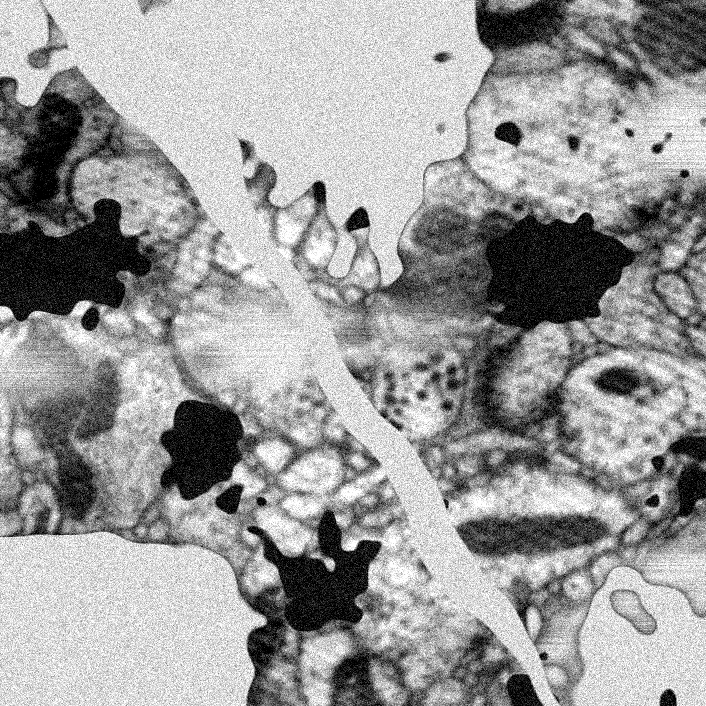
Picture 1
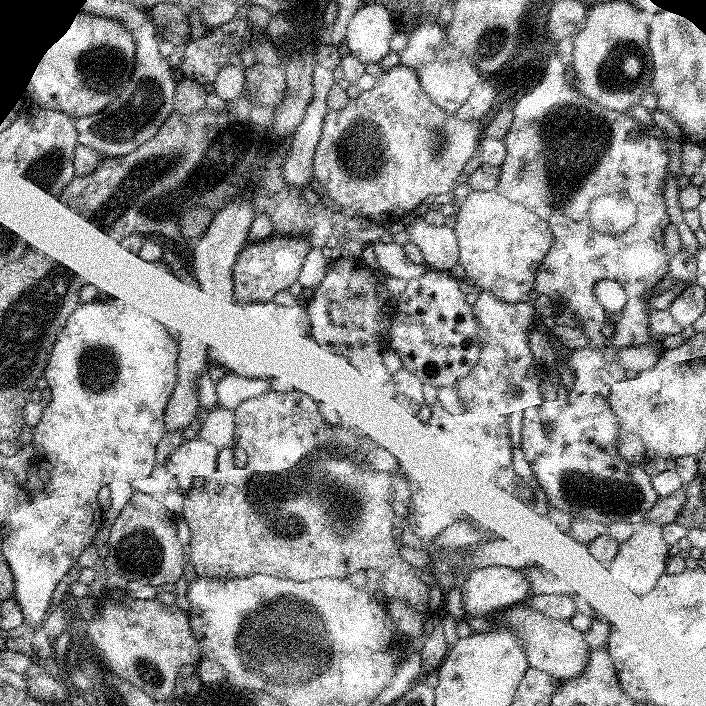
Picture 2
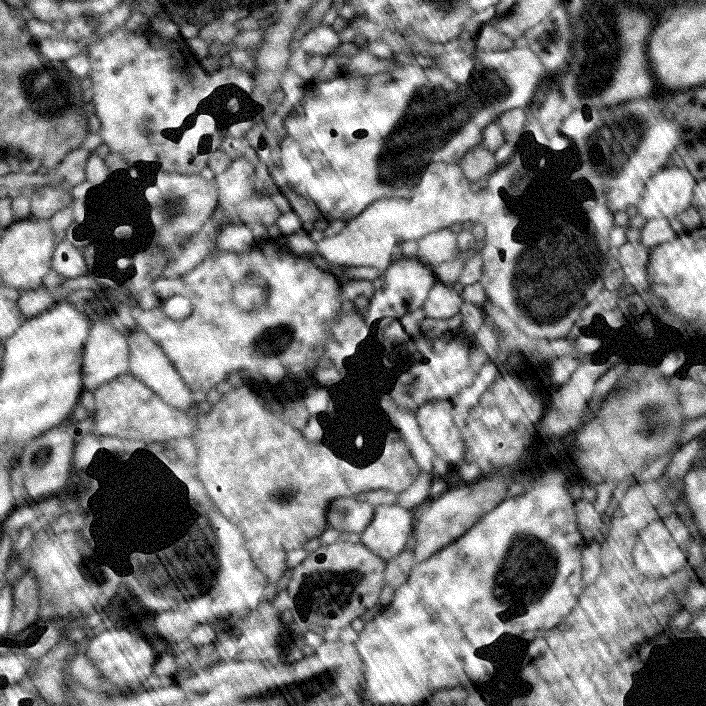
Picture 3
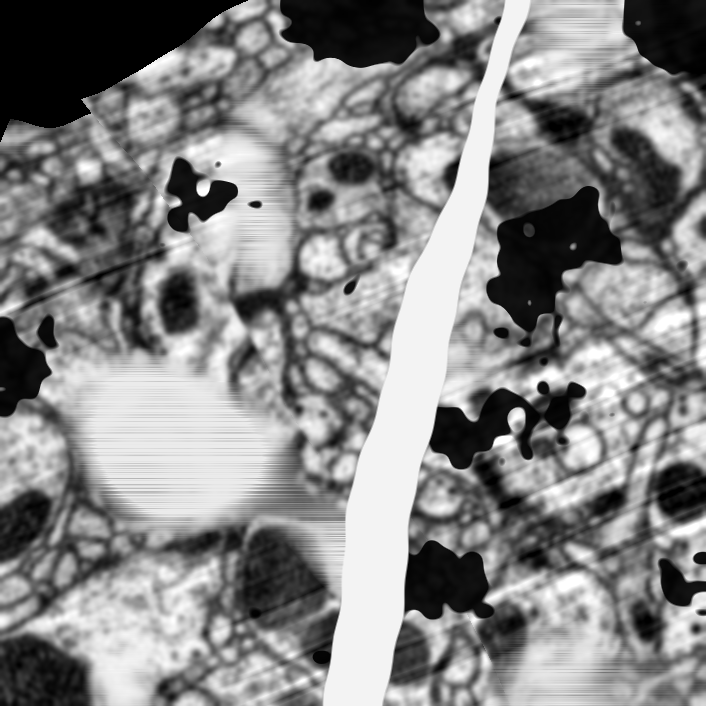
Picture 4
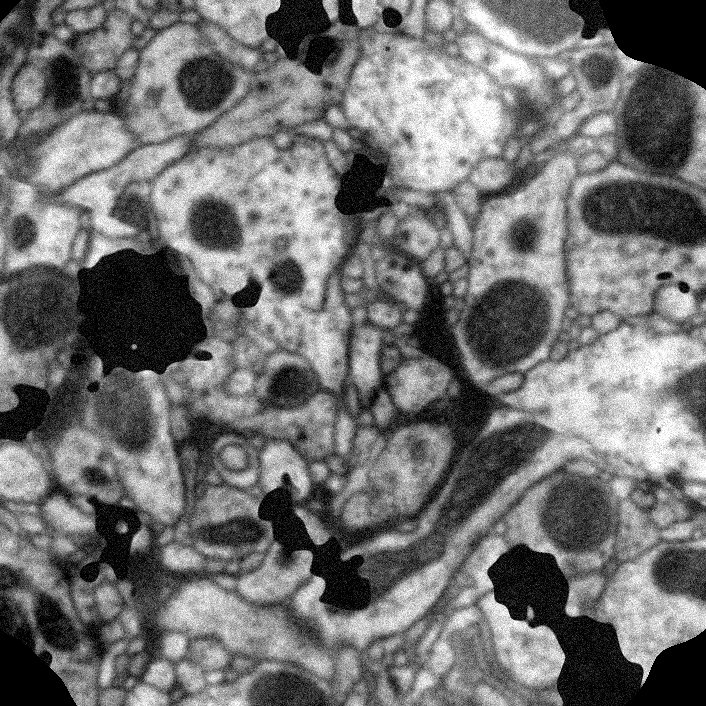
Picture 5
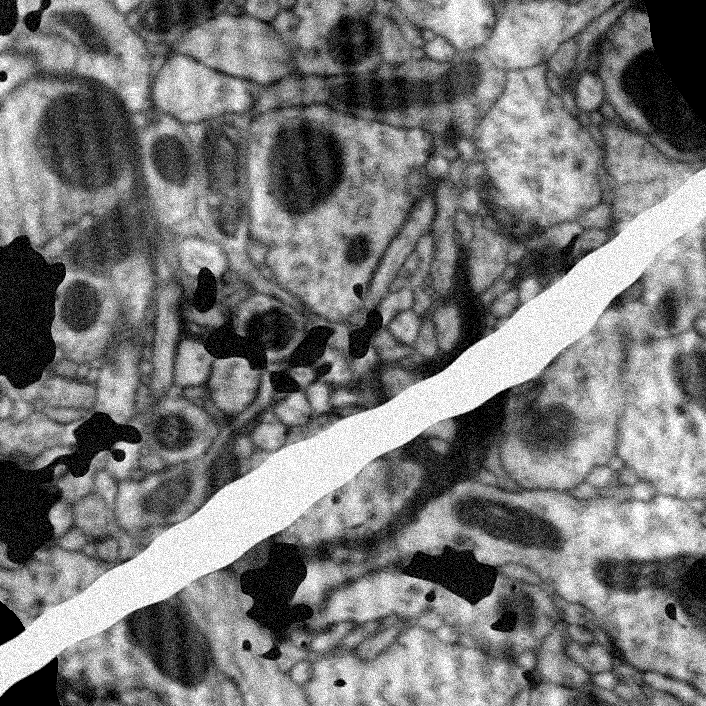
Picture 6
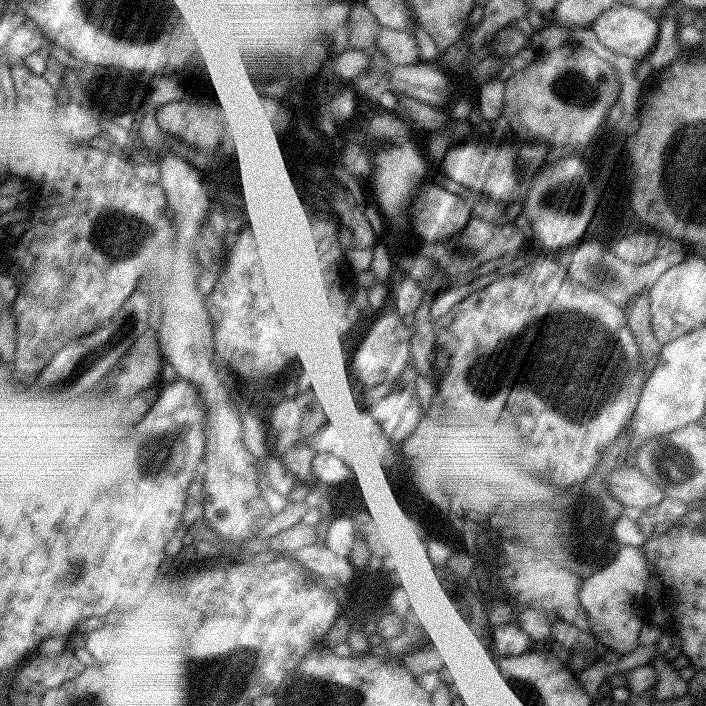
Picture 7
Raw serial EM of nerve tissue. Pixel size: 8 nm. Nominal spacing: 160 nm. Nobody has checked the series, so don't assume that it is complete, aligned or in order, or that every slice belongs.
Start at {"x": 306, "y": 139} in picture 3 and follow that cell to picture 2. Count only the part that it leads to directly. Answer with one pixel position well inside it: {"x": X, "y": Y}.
{"x": 565, "y": 149}

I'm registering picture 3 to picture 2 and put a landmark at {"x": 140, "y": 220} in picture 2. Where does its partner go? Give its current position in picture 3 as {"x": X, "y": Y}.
{"x": 612, "y": 502}

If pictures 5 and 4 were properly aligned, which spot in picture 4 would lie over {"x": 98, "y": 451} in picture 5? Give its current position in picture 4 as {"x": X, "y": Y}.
{"x": 514, "y": 150}

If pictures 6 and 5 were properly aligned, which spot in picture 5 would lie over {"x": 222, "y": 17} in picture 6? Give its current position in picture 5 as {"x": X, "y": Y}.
{"x": 83, "y": 118}

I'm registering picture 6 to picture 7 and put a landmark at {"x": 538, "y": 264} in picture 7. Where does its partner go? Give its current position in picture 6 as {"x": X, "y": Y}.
{"x": 244, "y": 257}

